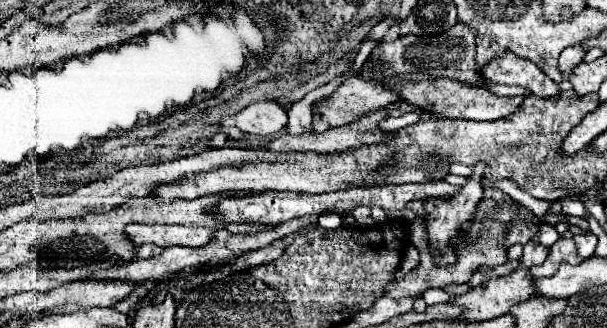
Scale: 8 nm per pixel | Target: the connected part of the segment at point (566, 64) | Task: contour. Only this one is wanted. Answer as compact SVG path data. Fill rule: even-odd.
M580 45L566 47L566 49L560 53L560 61L558 61L558 69L562 71L562 81L558 83L560 89L572 89L570 71L582 61L582 57L584 57L584 49L582 49Z

